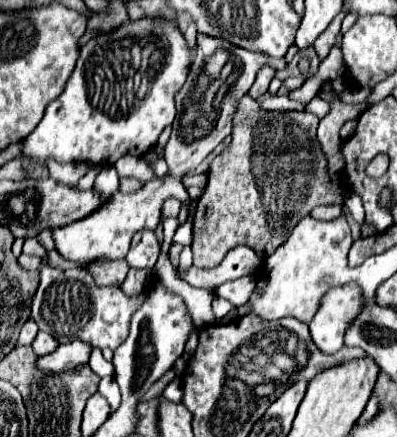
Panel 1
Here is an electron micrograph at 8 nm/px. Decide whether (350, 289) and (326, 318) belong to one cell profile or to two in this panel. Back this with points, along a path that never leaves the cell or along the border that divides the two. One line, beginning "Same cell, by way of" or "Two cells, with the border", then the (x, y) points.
Same cell, by way of (330, 307)

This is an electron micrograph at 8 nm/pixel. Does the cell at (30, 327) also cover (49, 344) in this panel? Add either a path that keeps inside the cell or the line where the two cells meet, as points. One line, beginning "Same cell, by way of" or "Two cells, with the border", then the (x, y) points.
Two cells, with the border (31, 345), (34, 341), (34, 338), (36, 337), (36, 334), (39, 331)

